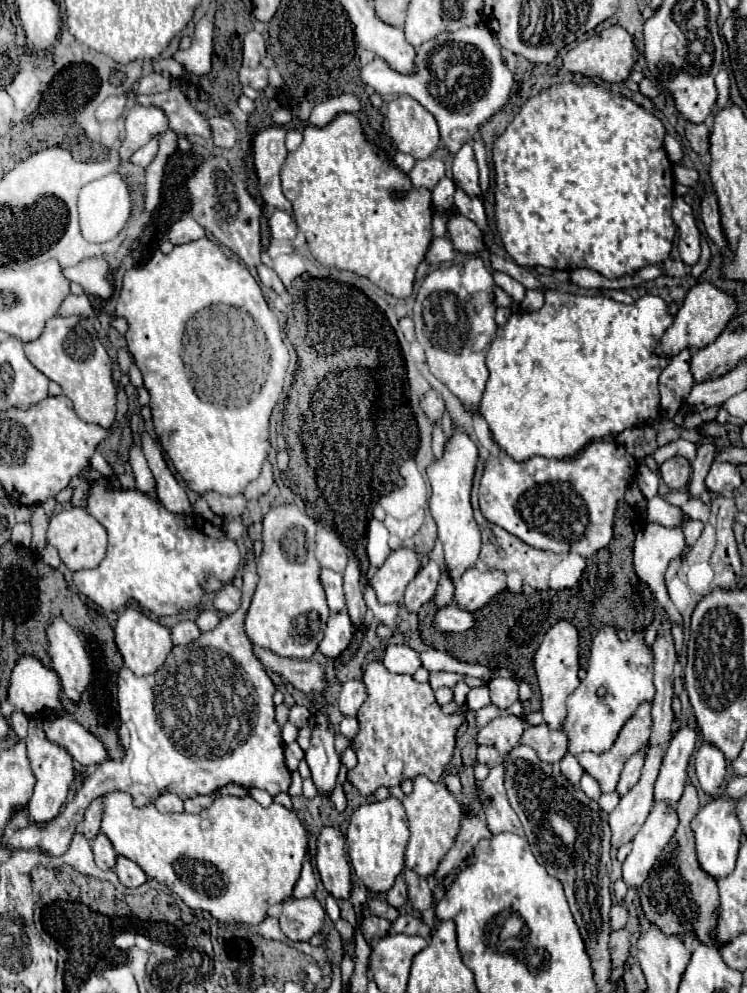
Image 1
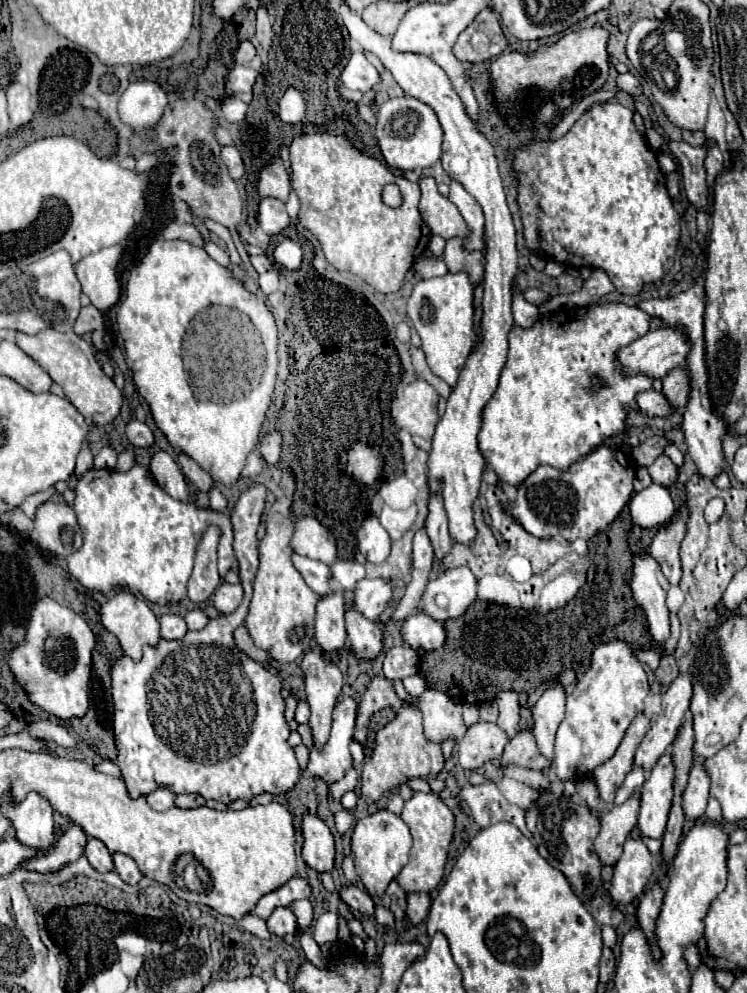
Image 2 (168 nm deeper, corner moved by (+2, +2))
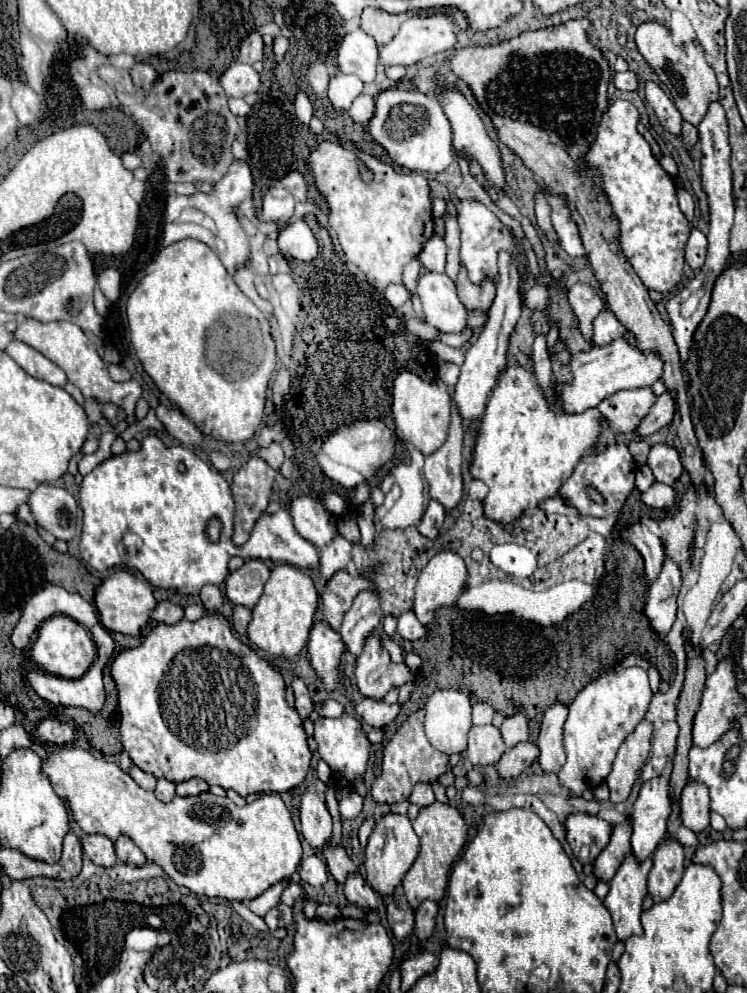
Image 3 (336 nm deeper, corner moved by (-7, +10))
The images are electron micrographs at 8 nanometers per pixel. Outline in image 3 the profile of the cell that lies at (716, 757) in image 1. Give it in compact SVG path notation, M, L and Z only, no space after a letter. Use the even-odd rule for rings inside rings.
M689 781L683 789L681 821L695 833L709 825L709 789L703 783Z

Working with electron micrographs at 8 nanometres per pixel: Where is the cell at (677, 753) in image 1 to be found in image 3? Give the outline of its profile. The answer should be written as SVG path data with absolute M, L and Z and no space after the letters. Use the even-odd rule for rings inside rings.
M659 775L657 779L645 781L631 813L631 847L633 855L643 861L667 835L667 819L671 815L669 779Z

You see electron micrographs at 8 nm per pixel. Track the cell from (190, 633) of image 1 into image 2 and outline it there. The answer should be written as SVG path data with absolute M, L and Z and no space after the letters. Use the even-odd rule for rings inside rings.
M162 615L160 617L160 635L164 639L182 639L188 627L180 615Z

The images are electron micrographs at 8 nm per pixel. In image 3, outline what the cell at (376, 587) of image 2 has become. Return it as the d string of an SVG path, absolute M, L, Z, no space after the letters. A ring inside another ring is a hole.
M375 589L361 591L355 597L353 607L345 613L345 619L339 631L347 651L351 651L353 655L359 655L363 649L365 637L379 627L381 619L383 619L383 613L381 613L379 593Z

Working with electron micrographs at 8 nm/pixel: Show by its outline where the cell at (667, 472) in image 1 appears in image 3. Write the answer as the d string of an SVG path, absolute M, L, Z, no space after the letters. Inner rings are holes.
M653 445L647 465L651 467L655 481L665 483L665 485L673 485L683 471L677 451L669 445Z

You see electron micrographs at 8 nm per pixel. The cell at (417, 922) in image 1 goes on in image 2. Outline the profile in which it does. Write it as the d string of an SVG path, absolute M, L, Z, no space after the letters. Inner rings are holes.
M376 905L374 907L374 921L380 923L380 925L394 927L394 915L386 907L382 907L382 905Z

